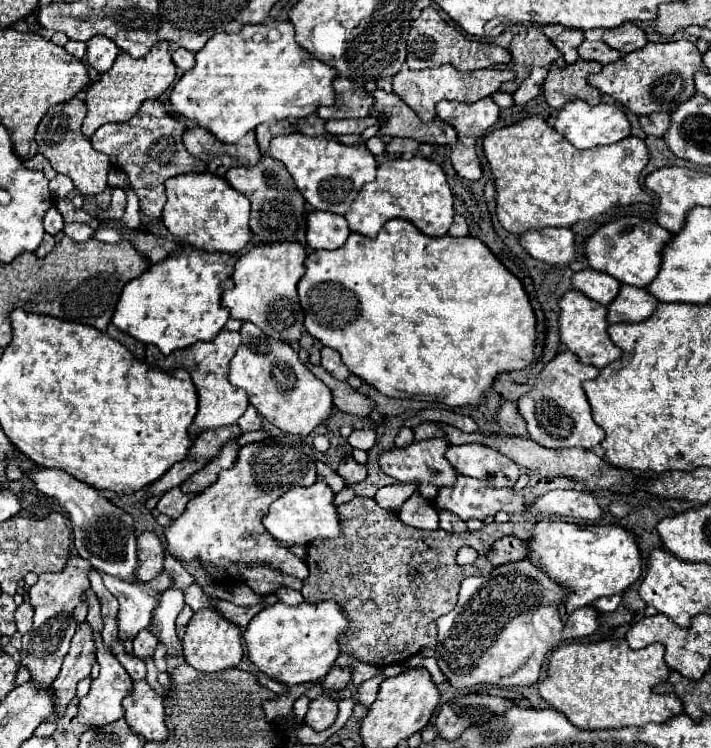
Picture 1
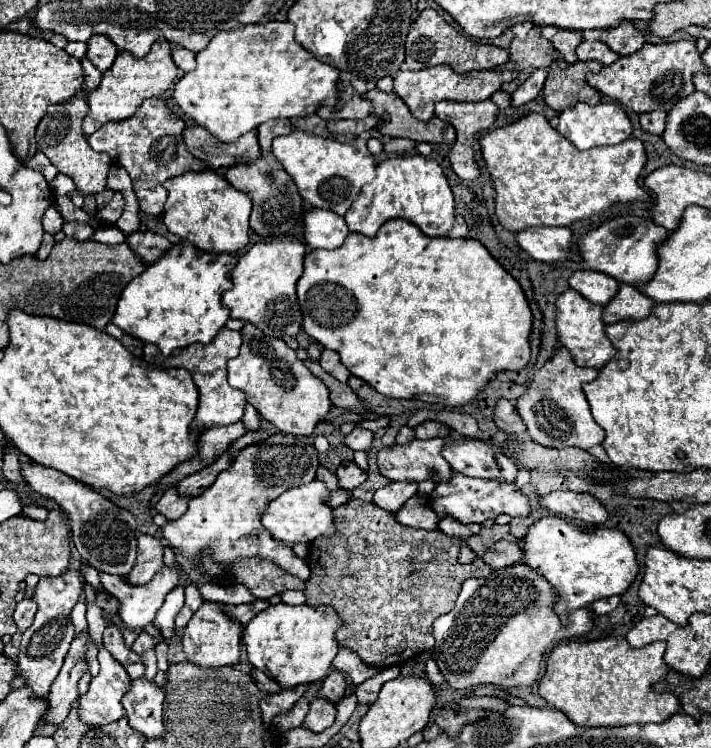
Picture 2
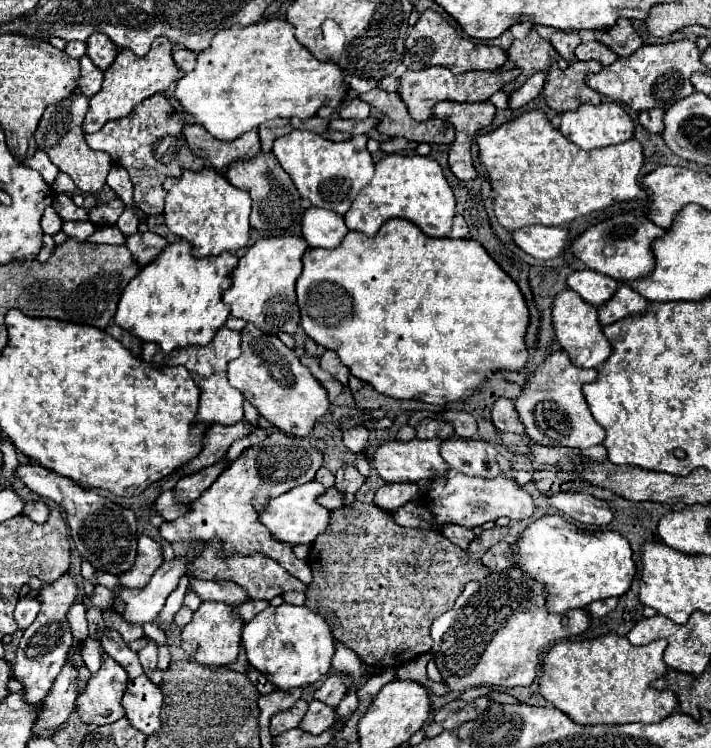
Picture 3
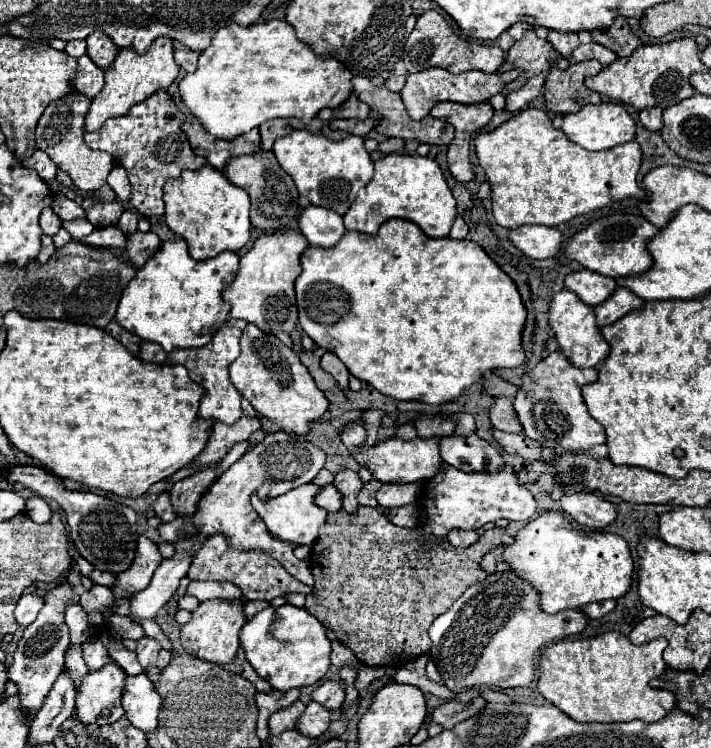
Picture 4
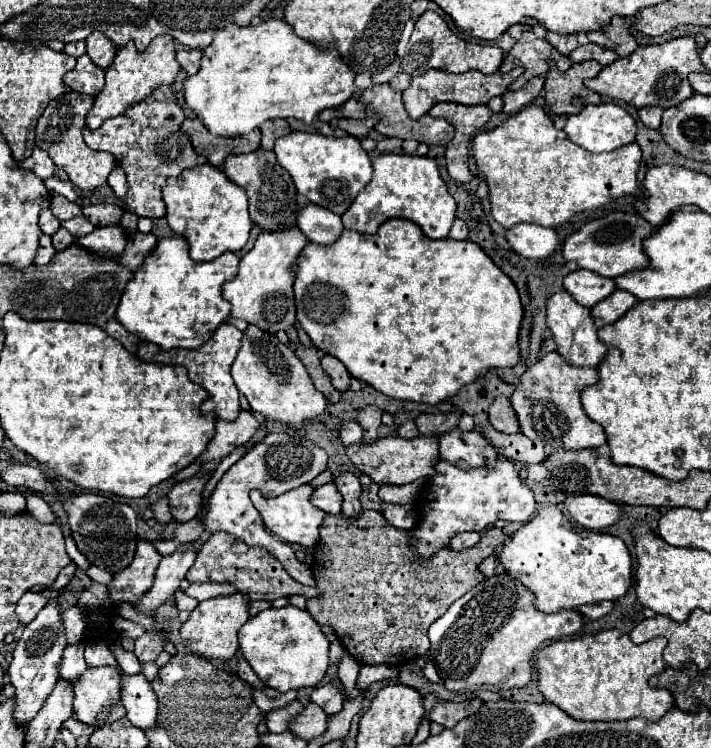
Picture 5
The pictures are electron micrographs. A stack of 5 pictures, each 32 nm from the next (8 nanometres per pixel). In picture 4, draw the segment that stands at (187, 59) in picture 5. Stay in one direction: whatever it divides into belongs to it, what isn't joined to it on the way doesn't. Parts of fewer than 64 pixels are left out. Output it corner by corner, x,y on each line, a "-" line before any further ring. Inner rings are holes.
178,48
174,54
178,66
184,68
186,72
194,72
198,68
198,56
200,56
200,52
194,52
188,48

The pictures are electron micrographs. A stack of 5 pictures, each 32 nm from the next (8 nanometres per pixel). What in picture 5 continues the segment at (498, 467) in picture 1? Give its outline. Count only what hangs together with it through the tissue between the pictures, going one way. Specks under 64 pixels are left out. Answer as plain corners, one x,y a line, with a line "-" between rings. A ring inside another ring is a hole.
454,428
448,434
442,434
440,438
440,458
448,460
460,468
476,468
476,466
488,466
494,464
496,450
492,444
488,446
488,440
478,430
462,432

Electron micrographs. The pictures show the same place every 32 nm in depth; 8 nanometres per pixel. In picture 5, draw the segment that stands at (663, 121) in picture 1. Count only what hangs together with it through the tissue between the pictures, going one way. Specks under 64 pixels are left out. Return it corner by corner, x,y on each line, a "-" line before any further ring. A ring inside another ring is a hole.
646,106
642,110
638,110
638,116
640,120
644,122
644,126
648,128
660,128
660,120
662,120
662,108
658,106

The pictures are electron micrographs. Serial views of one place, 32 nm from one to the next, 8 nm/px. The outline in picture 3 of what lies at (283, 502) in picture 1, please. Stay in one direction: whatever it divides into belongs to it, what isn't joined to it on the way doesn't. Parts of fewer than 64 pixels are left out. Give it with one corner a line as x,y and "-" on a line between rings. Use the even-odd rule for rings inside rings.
308,482
304,486
298,486
298,488
292,488
290,492
278,496
278,498
272,498
268,500
264,506
262,504
254,504
258,514
260,514
260,520
262,524
272,532
274,538
282,540
282,542
288,542
288,544
312,544
316,540
316,536
320,532
324,532
328,528
328,518
330,518
330,512
316,504
318,496
324,492
326,488
320,484
320,482

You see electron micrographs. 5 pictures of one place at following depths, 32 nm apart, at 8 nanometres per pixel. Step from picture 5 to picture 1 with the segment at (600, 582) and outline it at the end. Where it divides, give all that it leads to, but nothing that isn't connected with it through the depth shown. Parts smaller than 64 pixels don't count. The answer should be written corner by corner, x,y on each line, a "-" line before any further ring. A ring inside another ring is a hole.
544,518
544,520
536,522
536,526
532,528
532,536
528,538
528,560
532,560
532,564
542,568
552,582
556,582
558,586
562,586
566,590
568,596
558,606
558,612
562,616
574,612
576,608
590,606
596,598
622,594
630,584
634,584
640,578
638,544
634,540
634,534
620,526
602,526
602,524
580,526
580,524
562,522
560,518

